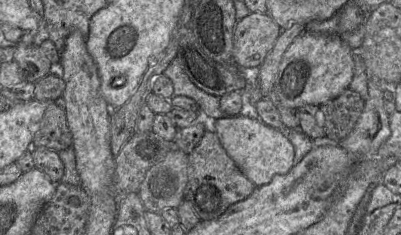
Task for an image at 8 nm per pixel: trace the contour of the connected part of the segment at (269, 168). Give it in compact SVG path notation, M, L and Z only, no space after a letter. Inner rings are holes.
M243 115L219 118L214 121L214 132L229 157L256 187L269 184L275 175L285 175L294 166L295 150L289 139L259 119Z

